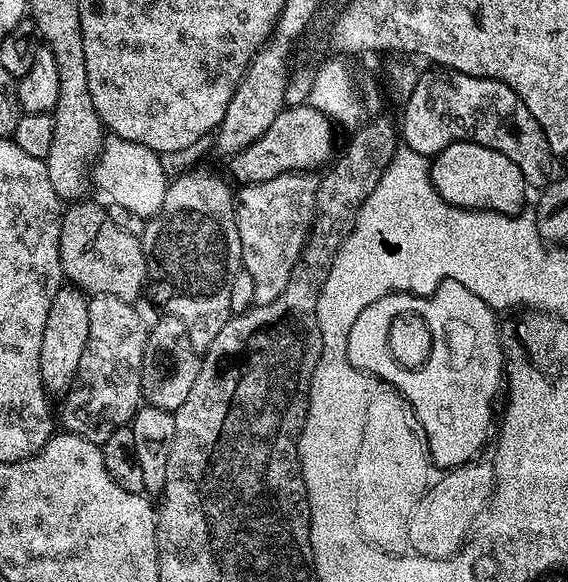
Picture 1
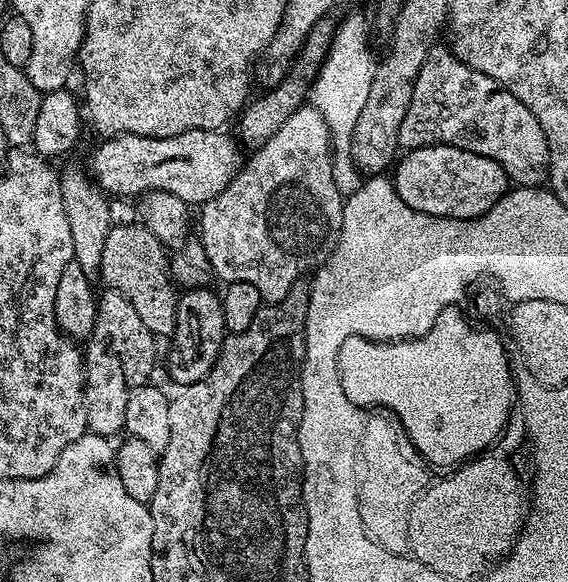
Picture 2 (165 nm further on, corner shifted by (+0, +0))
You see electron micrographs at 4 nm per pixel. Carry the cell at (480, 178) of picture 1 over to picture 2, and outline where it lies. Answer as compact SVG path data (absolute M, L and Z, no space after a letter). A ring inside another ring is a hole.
M431 144L425 148L413 148L405 156L408 157L404 161L401 159L394 168L396 192L406 206L431 216L472 220L493 211L510 188L508 176L498 162L465 148Z

